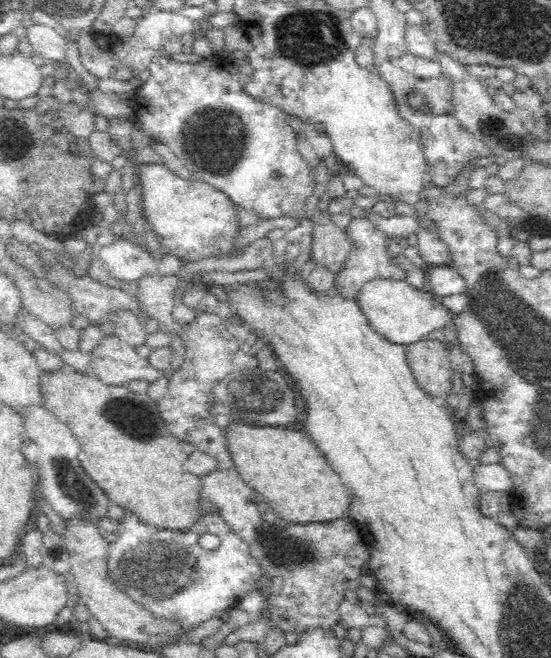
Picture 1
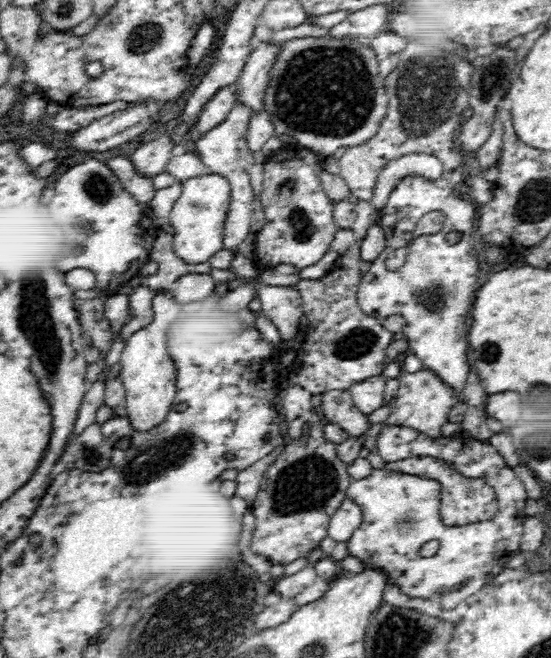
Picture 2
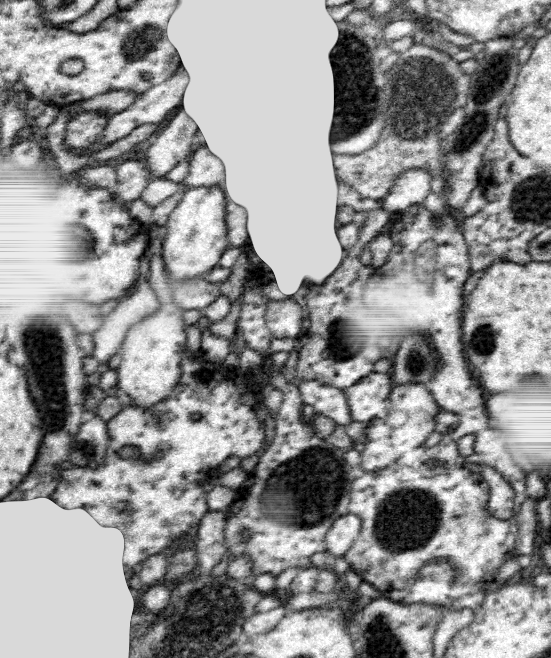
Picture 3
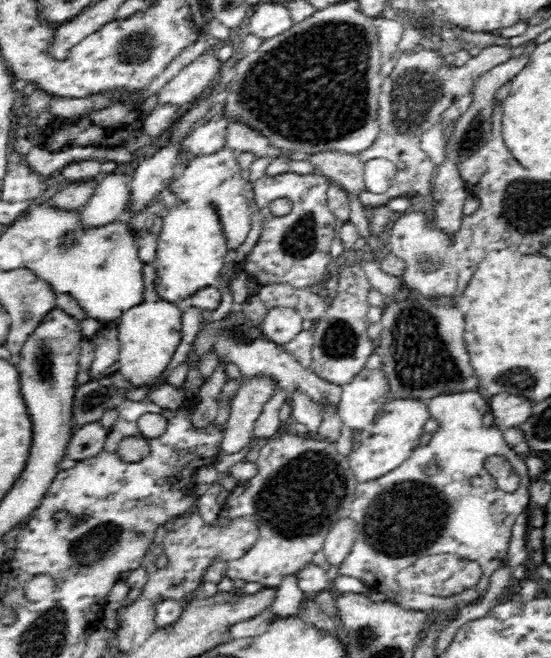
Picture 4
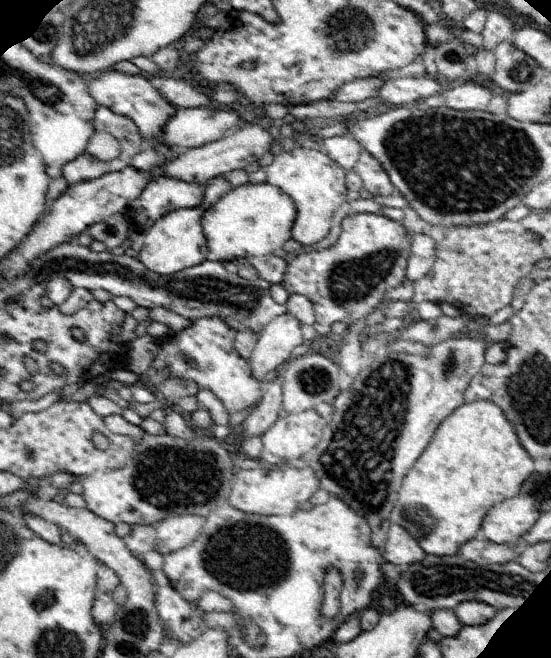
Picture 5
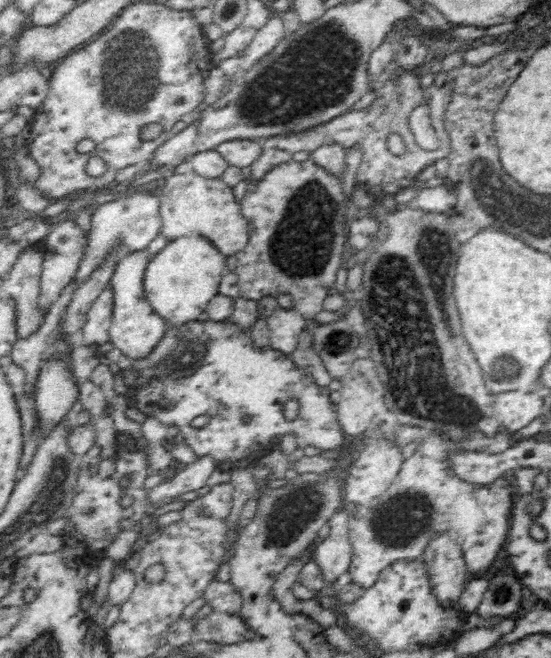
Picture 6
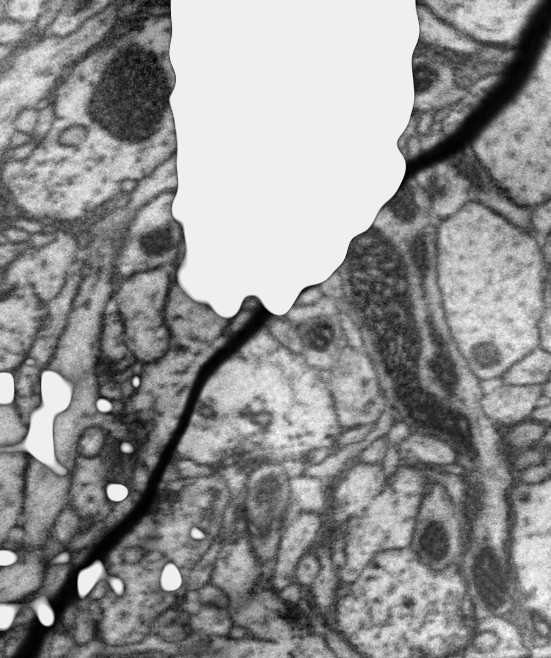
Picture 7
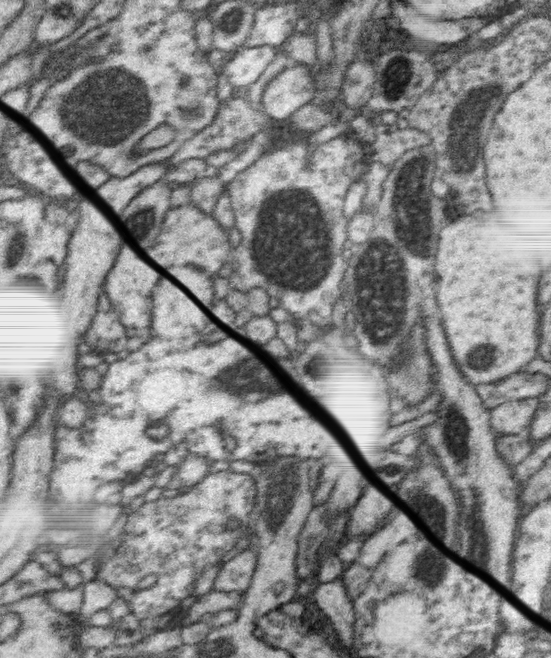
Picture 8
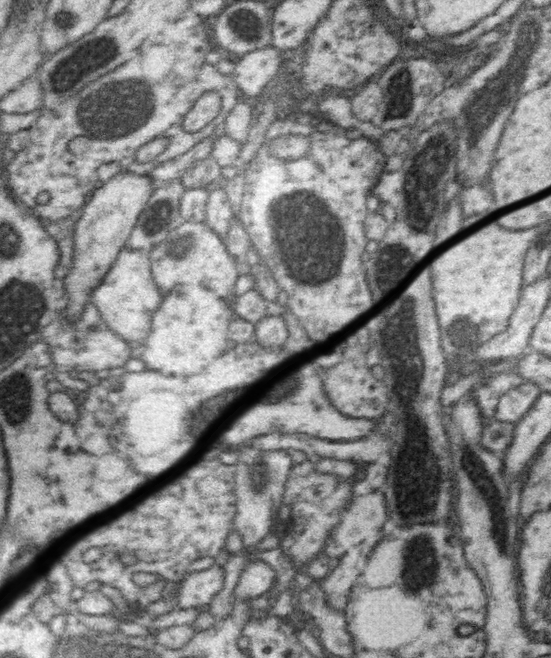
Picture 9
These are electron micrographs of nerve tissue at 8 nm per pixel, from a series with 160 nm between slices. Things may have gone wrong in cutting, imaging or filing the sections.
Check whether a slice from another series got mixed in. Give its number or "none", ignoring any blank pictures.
1

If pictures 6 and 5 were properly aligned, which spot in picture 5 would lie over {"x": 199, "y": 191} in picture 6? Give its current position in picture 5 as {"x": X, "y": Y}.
{"x": 309, "y": 175}

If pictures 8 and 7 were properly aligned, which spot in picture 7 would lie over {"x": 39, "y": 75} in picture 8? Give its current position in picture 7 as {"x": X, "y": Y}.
{"x": 55, "y": 75}

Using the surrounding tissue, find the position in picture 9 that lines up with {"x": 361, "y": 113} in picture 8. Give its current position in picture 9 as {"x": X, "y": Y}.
{"x": 372, "y": 118}

